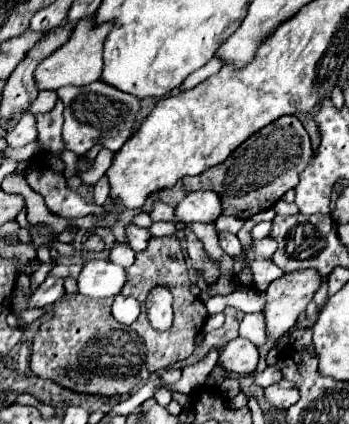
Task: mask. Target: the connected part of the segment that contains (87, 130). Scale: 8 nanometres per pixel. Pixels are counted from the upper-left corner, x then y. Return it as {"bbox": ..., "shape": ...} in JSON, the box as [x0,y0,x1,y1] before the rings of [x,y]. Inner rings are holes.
{"bbox":[57,80,139,156],"shape":[[[97,80],[93,84],[81,86],[81,88],[65,86],[65,88],[59,88],[57,94],[65,104],[65,112],[63,112],[65,148],[75,152],[77,156],[89,152],[89,148],[95,142],[103,140],[107,136],[107,128],[109,128],[109,150],[113,150],[113,152],[117,152],[125,144],[125,140],[131,136],[133,120],[139,110],[139,100],[135,96],[125,94],[125,92],[113,88],[111,84],[105,84],[103,80]],[[127,124],[129,124],[129,128],[127,128]]]}

